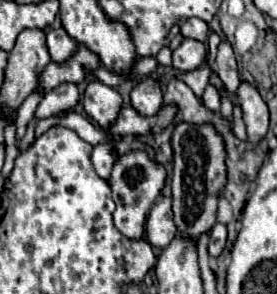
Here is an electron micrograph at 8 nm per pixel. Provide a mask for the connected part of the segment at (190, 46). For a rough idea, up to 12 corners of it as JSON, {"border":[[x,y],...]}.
{"border":[[183,40],[173,50],[173,68],[191,72],[205,62],[205,46]]}

